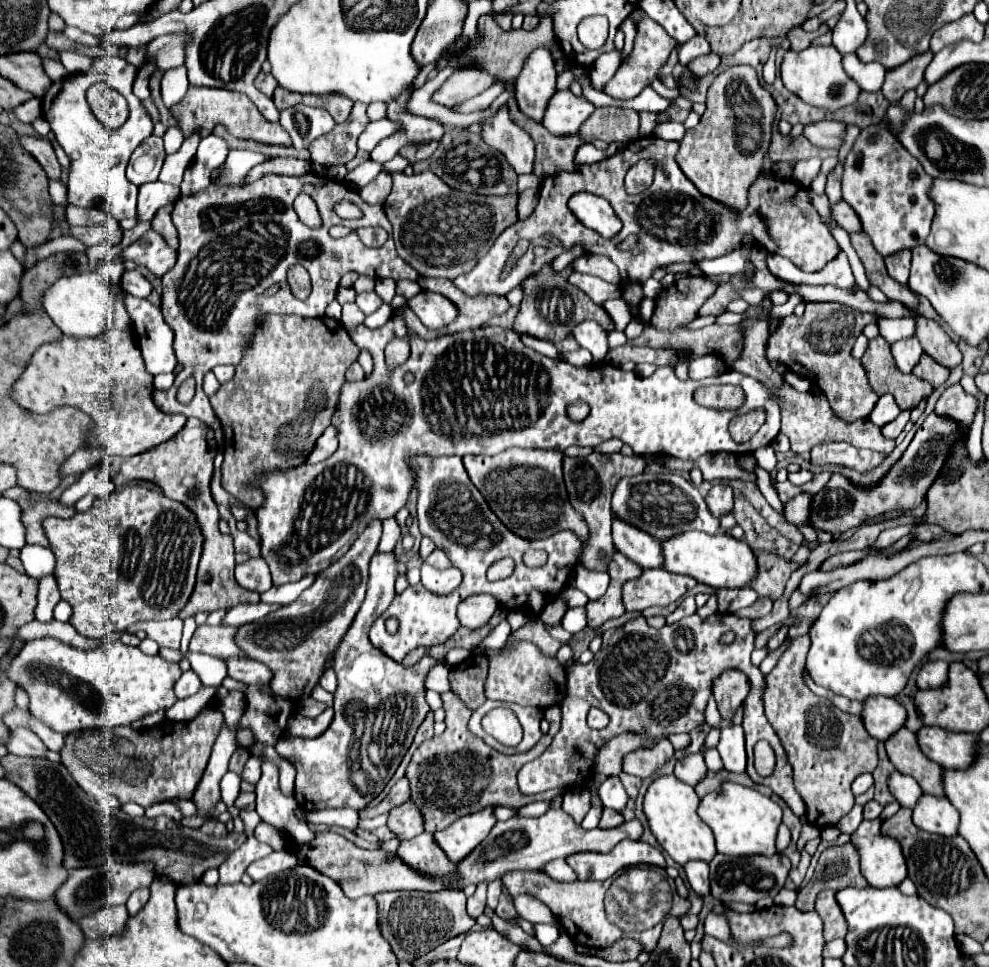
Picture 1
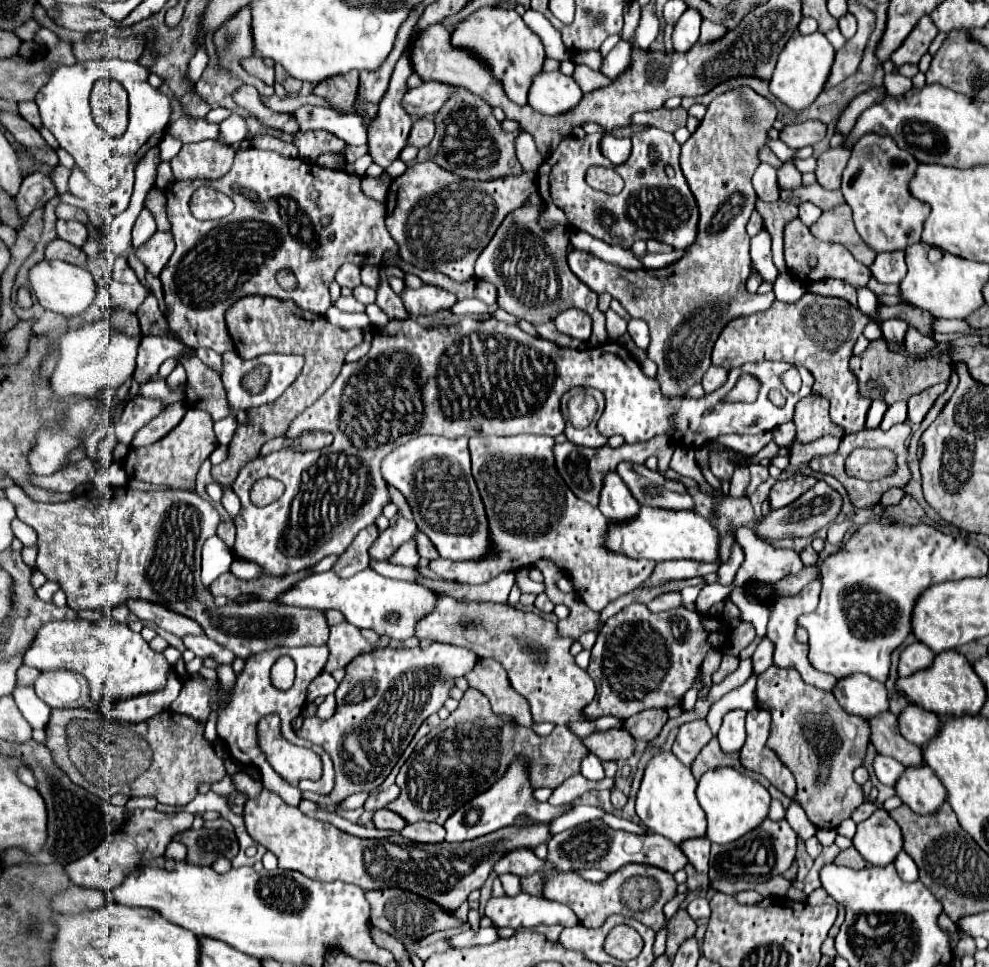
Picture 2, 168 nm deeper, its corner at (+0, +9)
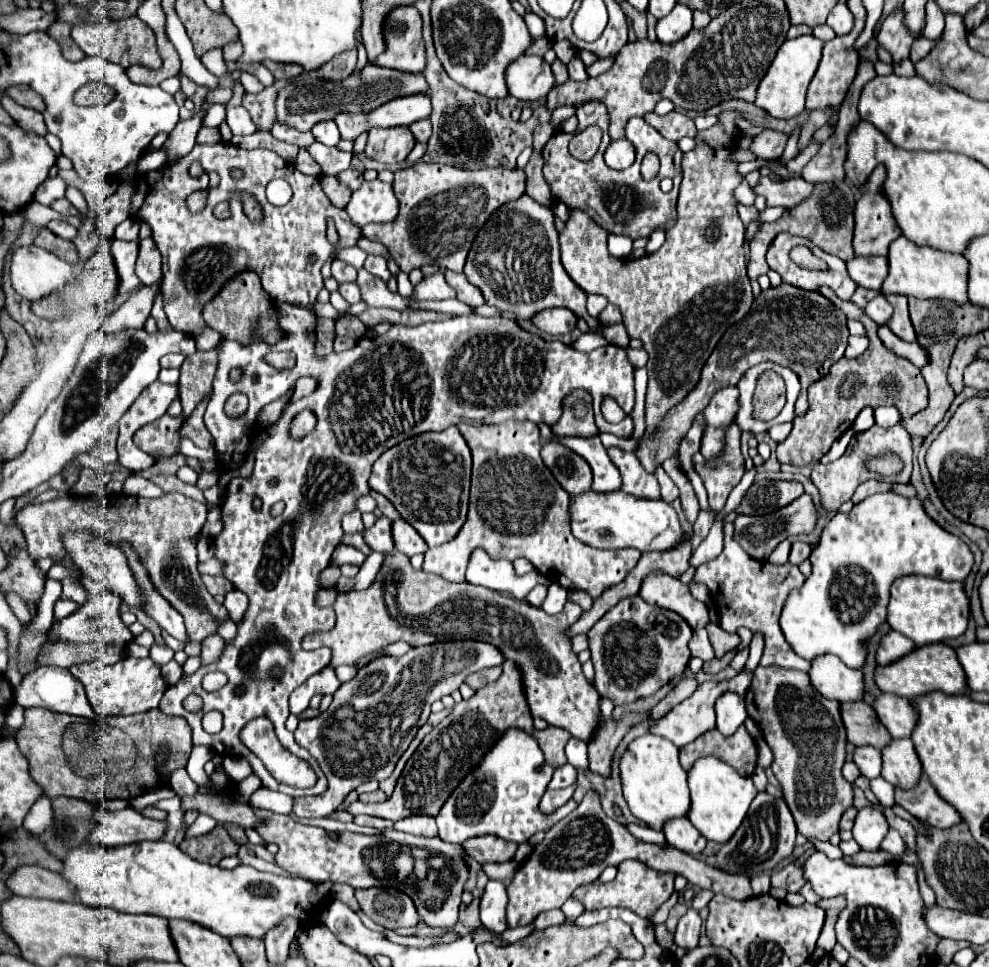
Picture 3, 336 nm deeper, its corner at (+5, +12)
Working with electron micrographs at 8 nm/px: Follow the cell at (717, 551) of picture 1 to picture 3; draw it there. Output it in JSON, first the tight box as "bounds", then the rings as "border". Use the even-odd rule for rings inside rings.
{"bounds":[571,491,685,551],"border":[[[587,491],[583,495],[571,495],[571,531],[573,535],[587,543],[589,547],[599,547],[599,549],[639,549],[639,551],[669,551],[679,547],[679,543],[683,543],[685,539],[685,531],[679,523],[679,517],[675,513],[675,509],[661,501],[661,499],[639,499],[633,495],[627,495],[623,491],[615,491],[615,493],[593,493]]]}

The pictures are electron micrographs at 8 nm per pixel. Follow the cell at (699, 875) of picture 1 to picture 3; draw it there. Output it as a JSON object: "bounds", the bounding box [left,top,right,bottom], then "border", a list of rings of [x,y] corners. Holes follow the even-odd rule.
{"bounds":[663,817,705,853],"border":[[[681,817],[681,819],[671,819],[671,823],[667,823],[663,827],[663,833],[665,833],[665,839],[669,845],[677,847],[679,851],[685,851],[685,853],[701,853],[705,849],[705,839],[703,835],[699,835],[699,831],[695,831],[695,827],[691,825],[689,819]]]}

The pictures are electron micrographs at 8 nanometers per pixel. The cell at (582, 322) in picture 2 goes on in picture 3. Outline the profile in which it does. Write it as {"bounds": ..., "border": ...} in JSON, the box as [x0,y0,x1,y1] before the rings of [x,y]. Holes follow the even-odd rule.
{"bounds":[531,309,577,335],"border":[[[547,309],[535,315],[531,321],[539,331],[551,335],[565,335],[577,327],[577,315],[567,309]]]}

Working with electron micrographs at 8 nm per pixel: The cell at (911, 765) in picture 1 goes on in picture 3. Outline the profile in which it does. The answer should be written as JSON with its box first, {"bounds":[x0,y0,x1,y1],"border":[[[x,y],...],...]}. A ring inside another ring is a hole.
{"bounds":[841,701,891,749],"border":[[[863,701],[859,703],[843,703],[841,705],[841,717],[847,729],[849,743],[863,747],[871,745],[877,749],[887,747],[891,743],[889,731],[879,723],[879,717],[875,715],[875,709]]]}

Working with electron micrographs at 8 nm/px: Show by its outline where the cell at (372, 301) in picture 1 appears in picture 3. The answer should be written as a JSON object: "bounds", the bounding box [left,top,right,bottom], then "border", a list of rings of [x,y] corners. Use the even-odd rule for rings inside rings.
{"bounds":[339,283,361,305],"border":[[[341,283],[339,285],[339,293],[353,305],[357,301],[361,301],[361,291],[357,287],[357,283]]]}

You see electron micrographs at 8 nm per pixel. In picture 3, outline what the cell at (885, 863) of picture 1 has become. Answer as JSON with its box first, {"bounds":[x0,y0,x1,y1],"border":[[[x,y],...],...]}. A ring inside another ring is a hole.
{"bounds":[853,807,889,851],"border":[[[875,807],[859,809],[853,825],[853,839],[859,843],[861,849],[877,851],[887,831],[889,831],[889,823],[879,809]]]}

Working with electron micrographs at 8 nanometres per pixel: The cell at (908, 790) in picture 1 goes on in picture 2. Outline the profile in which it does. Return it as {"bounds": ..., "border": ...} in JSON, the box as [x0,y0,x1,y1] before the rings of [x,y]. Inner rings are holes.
{"bounds":[874,754,904,786],"border":[[[880,754],[874,758],[874,774],[882,784],[894,786],[902,772],[904,772],[904,764],[900,764],[898,760],[890,756],[880,756]]]}

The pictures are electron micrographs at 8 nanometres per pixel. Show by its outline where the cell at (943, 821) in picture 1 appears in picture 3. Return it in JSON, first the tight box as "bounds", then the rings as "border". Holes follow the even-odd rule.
{"bounds":[881,739,923,789],"border":[[[893,739],[883,751],[883,773],[881,777],[899,789],[913,789],[923,777],[919,757],[913,749],[911,739]]]}

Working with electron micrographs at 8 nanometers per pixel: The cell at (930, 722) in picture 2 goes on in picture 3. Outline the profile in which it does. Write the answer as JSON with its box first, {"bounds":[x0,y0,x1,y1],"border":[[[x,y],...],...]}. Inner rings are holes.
{"bounds":[875,693,917,737],"border":[[[883,693],[877,701],[875,701],[875,711],[881,719],[881,723],[887,727],[887,731],[895,737],[909,737],[913,733],[913,729],[917,727],[917,709],[911,701],[891,695],[891,693]]]}

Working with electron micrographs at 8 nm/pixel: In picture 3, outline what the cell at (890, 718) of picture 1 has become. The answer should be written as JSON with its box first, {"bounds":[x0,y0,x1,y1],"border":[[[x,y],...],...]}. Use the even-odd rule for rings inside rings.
{"bounds":[809,655,865,703],"border":[[[835,655],[817,657],[811,663],[809,671],[813,687],[827,699],[847,703],[861,701],[865,695],[865,679],[863,671],[851,669],[841,663]]]}

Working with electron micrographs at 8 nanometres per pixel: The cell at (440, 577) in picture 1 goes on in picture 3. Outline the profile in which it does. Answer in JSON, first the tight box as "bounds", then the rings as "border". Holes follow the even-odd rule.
{"bounds":[423,419,641,599],"border":[[[511,419],[501,425],[473,427],[459,423],[457,427],[473,455],[469,515],[453,541],[425,553],[423,571],[435,573],[445,581],[465,581],[471,551],[483,547],[491,559],[515,561],[517,557],[525,557],[551,581],[567,589],[583,589],[593,599],[627,577],[641,557],[639,551],[629,549],[625,555],[611,555],[573,537],[571,515],[567,511],[571,495],[545,467],[539,455],[541,435],[535,423]]]}

